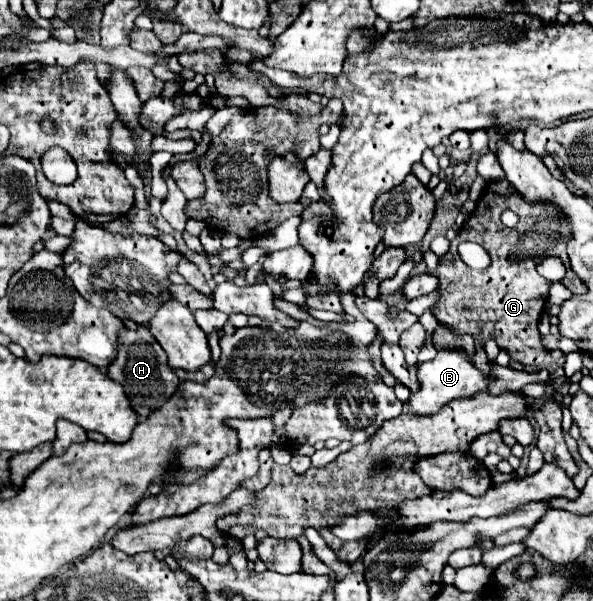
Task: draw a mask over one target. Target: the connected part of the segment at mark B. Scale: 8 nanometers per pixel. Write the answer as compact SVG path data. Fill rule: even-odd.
M440 350L434 360L418 366L418 382L420 382L420 390L408 398L406 408L410 414L430 416L456 398L474 396L482 392L486 380L484 374L476 372L476 366L472 366L472 362L466 356L462 356L458 350Z

